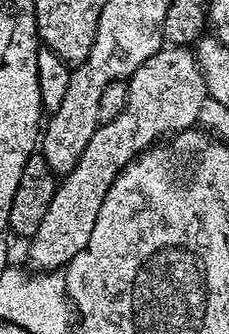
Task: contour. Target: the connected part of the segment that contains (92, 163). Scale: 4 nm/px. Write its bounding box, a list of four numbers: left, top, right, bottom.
[27,45,205,269]

